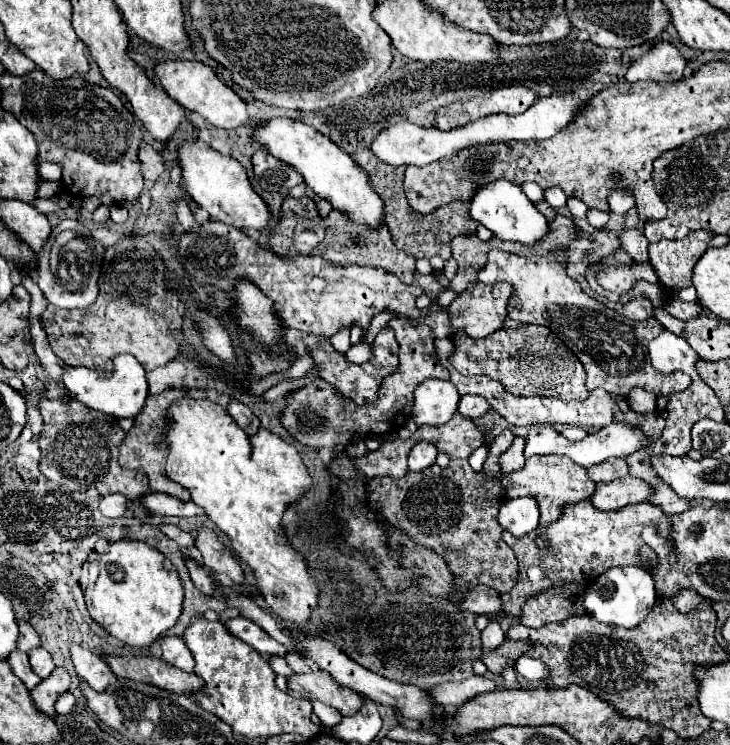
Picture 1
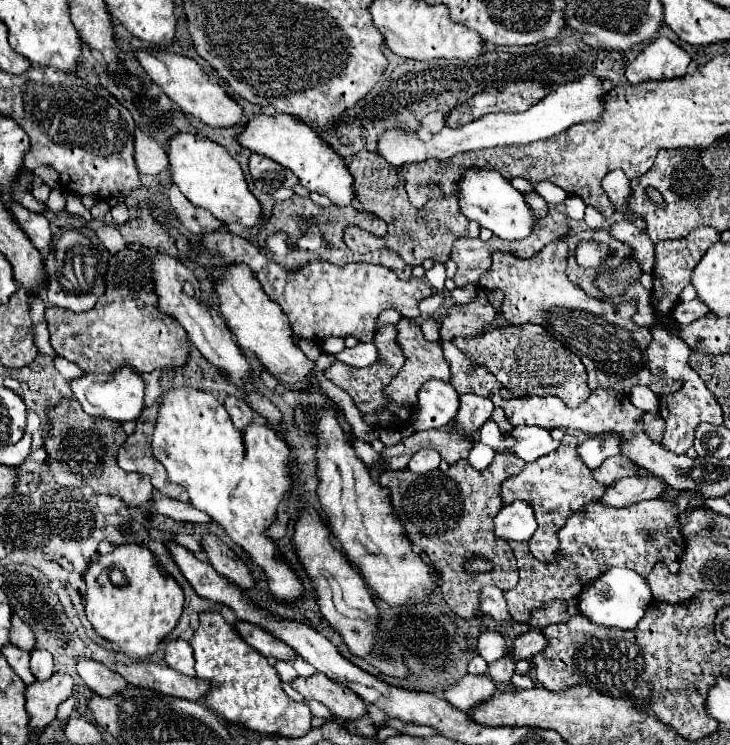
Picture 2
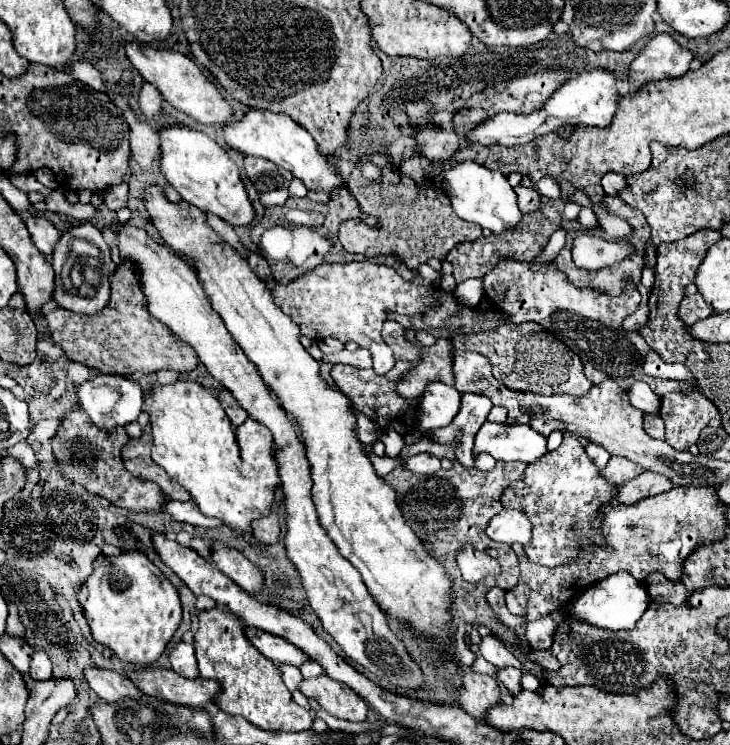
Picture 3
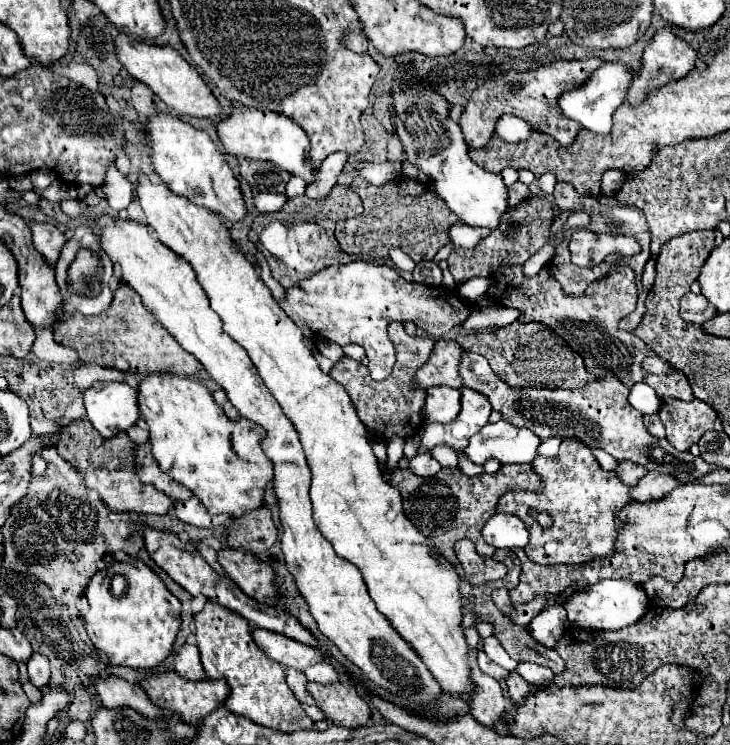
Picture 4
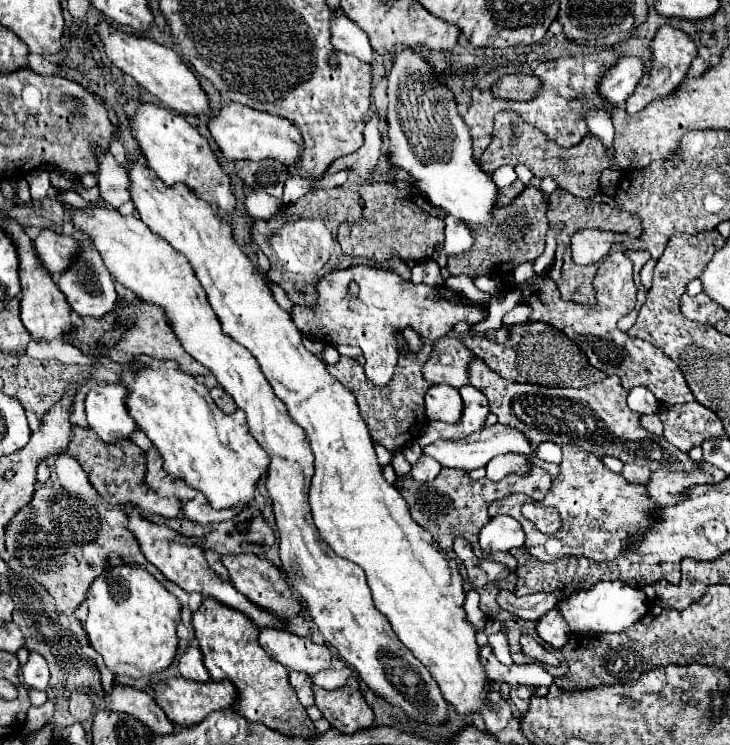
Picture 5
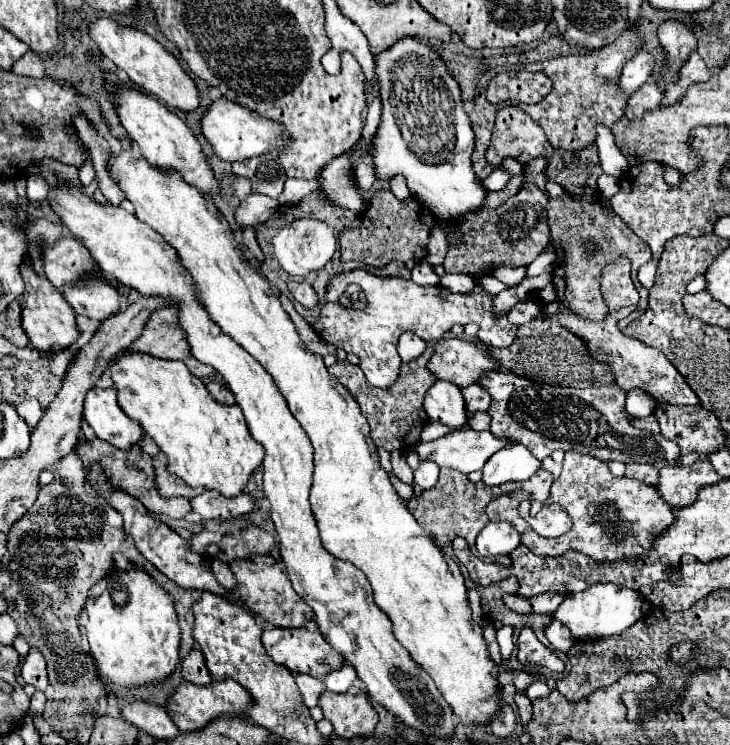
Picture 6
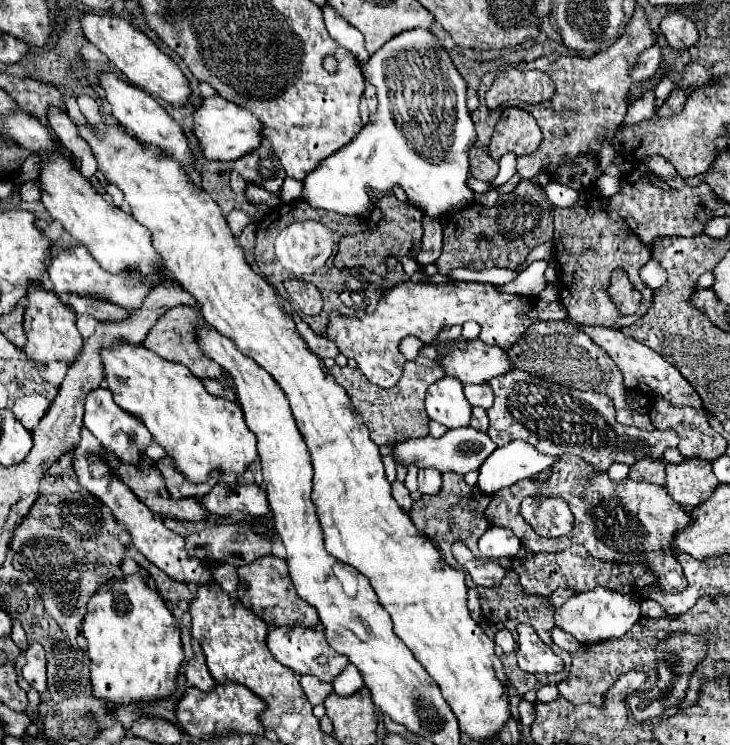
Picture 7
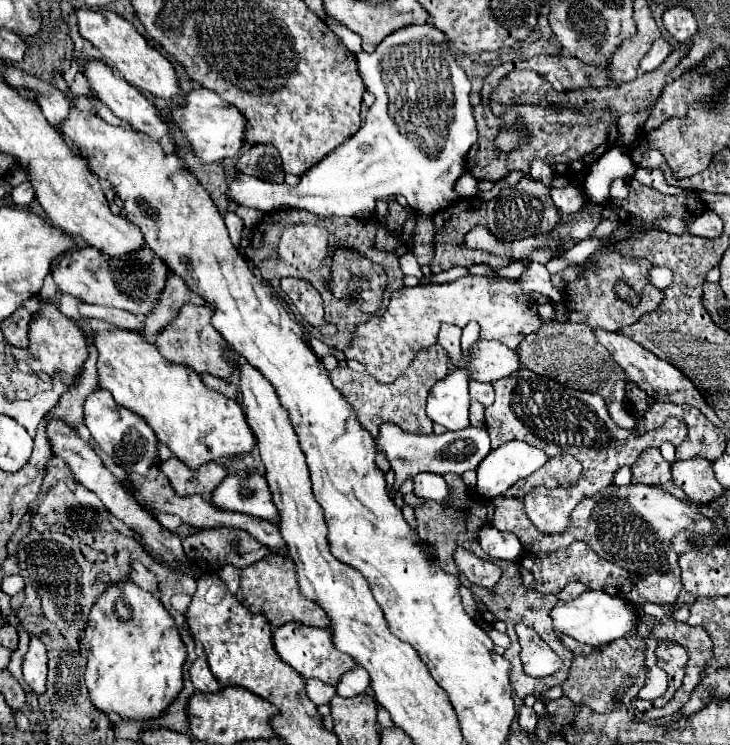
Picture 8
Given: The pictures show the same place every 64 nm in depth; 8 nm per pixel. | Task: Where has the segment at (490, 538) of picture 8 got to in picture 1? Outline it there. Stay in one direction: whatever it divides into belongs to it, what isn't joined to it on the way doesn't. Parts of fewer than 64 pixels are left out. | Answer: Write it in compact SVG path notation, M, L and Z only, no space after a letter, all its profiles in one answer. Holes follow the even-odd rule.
M514 498L502 500L498 512L498 524L504 532L512 532L512 536L526 536L538 528L540 512L536 508L536 500L532 498Z

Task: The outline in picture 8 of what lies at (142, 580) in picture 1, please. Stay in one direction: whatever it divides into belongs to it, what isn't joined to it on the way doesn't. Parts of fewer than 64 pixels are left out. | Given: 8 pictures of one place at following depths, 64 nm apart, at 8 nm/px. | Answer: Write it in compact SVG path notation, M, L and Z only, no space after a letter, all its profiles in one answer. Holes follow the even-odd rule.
M130 578L108 586L108 592L104 592L104 596L100 596L100 600L92 606L82 642L88 650L84 680L88 686L90 702L98 712L106 716L110 712L116 712L122 720L130 722L160 718L184 688L182 666L186 662L186 648L180 640L180 632L162 602L150 592L136 586Z

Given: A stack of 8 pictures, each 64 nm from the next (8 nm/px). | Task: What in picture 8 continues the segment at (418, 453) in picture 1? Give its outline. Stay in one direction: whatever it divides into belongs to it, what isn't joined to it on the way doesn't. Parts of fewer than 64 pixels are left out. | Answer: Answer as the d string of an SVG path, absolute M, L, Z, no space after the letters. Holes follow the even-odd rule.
M428 472L414 476L414 490L412 492L422 500L434 500L434 502L446 502L446 498L450 496L446 480L442 476L428 474Z

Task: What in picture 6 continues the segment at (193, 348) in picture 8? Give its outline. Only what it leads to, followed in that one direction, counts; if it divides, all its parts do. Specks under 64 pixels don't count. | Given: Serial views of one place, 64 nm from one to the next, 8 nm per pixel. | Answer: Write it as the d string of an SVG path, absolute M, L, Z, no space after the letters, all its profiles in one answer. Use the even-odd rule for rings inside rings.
M174 306L162 308L160 312L152 312L148 328L144 328L144 336L140 336L140 340L136 340L136 344L132 344L128 350L146 352L164 360L182 360L188 370L200 380L214 378L216 370L208 364L198 362L192 356L186 332L180 328L180 320L176 316L178 310Z

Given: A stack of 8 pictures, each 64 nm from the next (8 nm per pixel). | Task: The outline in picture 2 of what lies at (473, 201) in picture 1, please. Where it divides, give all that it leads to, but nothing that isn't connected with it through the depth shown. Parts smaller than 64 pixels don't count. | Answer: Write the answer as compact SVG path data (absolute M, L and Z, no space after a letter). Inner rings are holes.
M468 168L458 180L458 206L460 212L478 222L482 228L494 232L494 236L504 240L522 240L532 232L534 212L526 206L522 194L500 174L486 168Z

